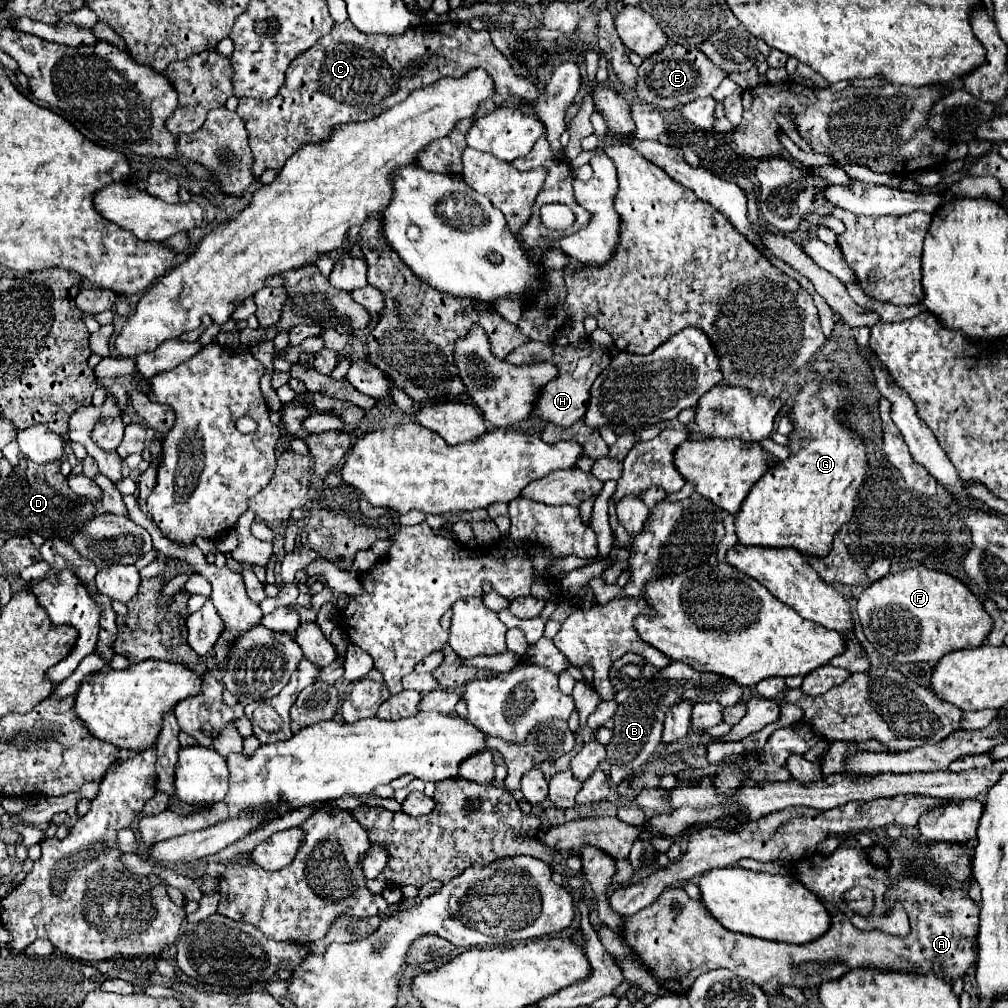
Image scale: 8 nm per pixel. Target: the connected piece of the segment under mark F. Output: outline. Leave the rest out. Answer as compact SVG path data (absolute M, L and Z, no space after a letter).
M924 566L888 574L882 580L872 582L858 598L858 618L862 620L862 630L868 642L892 662L938 662L952 650L982 646L992 630L990 614L984 612L978 596L962 580Z

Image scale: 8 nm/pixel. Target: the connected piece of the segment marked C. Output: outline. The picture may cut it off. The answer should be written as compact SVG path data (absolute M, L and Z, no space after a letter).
M350 20L334 22L334 28L326 36L322 36L312 48L308 48L306 52L298 54L292 60L292 64L286 70L286 82L274 98L270 98L270 100L240 98L238 114L246 122L250 148L254 154L254 172L256 172L256 176L262 176L262 172L266 168L280 170L282 164L288 160L288 156L294 154L302 144L308 144L308 142L316 144L316 142L326 140L332 126L346 124L346 122L370 120L370 118L386 112L390 106L404 102L410 96L410 92L414 92L416 88L428 86L434 80L444 78L444 76L458 78L458 76L466 74L470 68L478 68L478 66L482 66L494 78L494 84L496 84L494 100L486 100L486 104L482 104L482 108L478 110L476 116L472 116L470 120L462 120L462 124L454 126L450 136L444 136L444 140L436 140L436 144L430 144L430 148L426 148L426 152L420 156L418 164L428 172L460 174L462 172L460 156L462 156L462 150L466 148L464 136L466 136L470 124L476 118L484 116L486 112L494 110L498 104L506 102L510 98L510 94L520 96L524 100L538 100L538 96L542 96L542 90L536 88L530 80L514 74L506 56L494 46L488 30L472 30L468 22L454 22L454 20L424 22L420 26L408 28L406 34L398 36L398 40L390 40L390 36L366 36L366 34L358 32L354 28L354 24L350 24Z

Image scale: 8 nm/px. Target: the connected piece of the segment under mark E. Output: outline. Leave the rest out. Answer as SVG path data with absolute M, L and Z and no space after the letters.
M666 46L662 52L646 58L638 68L636 94L642 102L654 104L656 108L678 108L694 98L712 96L714 90L728 74L712 64L696 46Z

